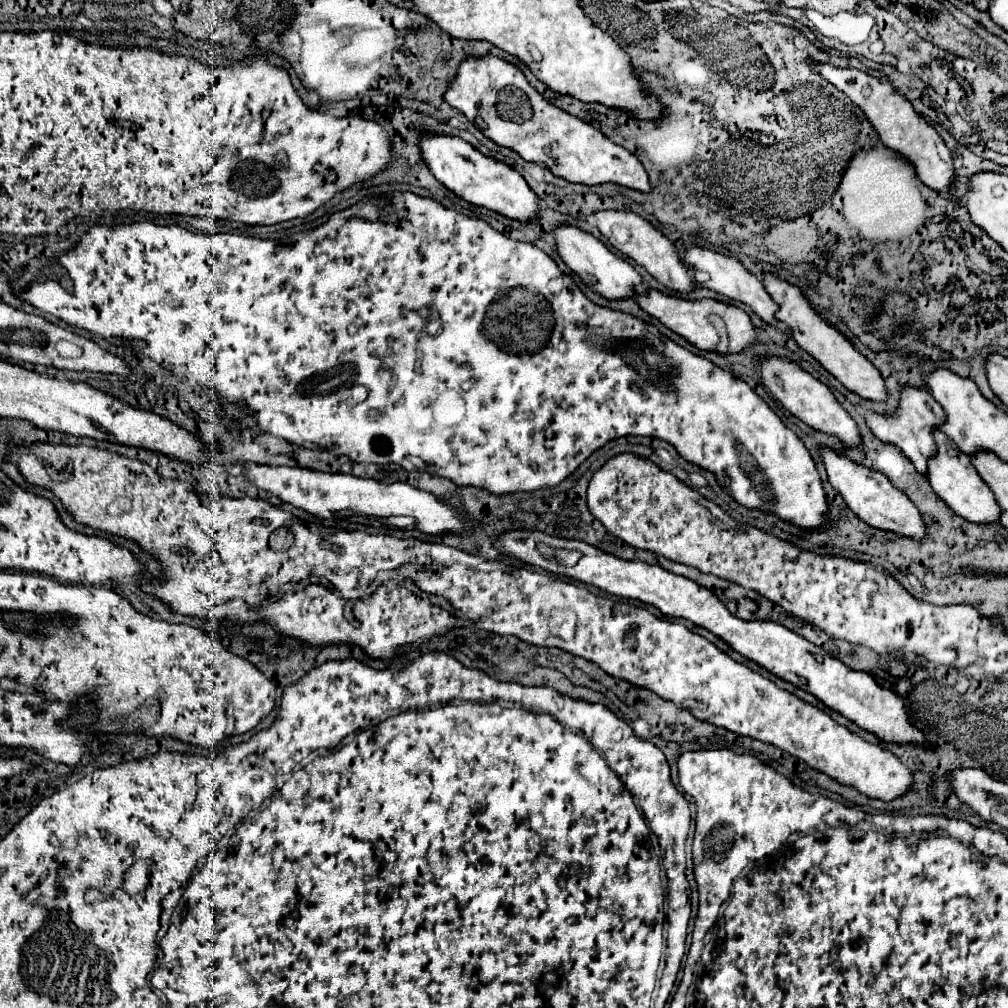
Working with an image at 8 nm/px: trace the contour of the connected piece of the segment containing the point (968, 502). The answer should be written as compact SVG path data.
M940 430L932 432L936 442L936 454L928 460L928 472L926 478L932 486L932 490L962 518L968 522L998 522L1000 508L996 508L996 500L992 496L992 490L984 484L984 480L978 476L976 468L972 468L970 458L948 440Z

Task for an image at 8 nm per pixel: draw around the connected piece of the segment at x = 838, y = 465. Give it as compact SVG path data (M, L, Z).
M828 446L820 448L820 454L822 454L822 462L826 468L830 486L844 498L844 502L856 516L860 516L866 524L880 530L890 530L890 532L910 536L910 538L920 538L920 540L924 538L924 522L920 518L920 512L916 512L916 506L908 500L908 496L904 496L898 488L894 488L882 472L868 470L866 466L852 462L848 456L834 452Z

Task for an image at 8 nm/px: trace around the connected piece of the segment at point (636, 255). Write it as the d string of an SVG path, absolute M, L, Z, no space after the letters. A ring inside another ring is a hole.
M598 210L598 212L590 214L590 222L600 230L600 234L618 252L622 252L624 256L628 256L636 264L644 266L664 286L678 290L678 292L690 292L694 288L694 282L688 274L688 268L682 264L680 256L676 254L674 244L642 216L638 216L634 212L626 212L626 210Z

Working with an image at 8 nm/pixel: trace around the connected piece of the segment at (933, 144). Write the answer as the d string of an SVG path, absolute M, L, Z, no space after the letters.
M806 58L806 64L818 74L822 76L826 82L830 82L832 86L836 86L840 92L844 92L870 120L870 124L874 126L874 130L878 132L882 144L886 148L892 148L898 156L902 156L904 160L908 160L918 178L930 186L932 190L938 192L946 192L952 176L954 176L954 166L952 166L952 158L950 158L950 150L946 148L944 140L938 136L938 132L924 122L924 118L920 118L920 114L912 108L912 104L892 88L890 82L878 80L866 72L854 70L854 68L838 68L826 62L816 62Z

